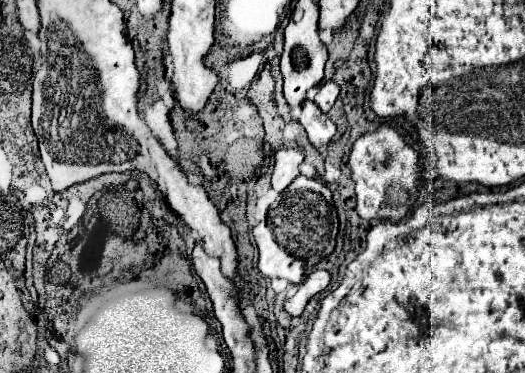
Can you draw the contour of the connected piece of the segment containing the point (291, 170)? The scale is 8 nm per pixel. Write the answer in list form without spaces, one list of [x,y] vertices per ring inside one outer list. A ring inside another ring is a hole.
[[[279,149],[273,153],[273,175],[271,175],[271,187],[281,193],[297,175],[299,165],[303,161],[303,151],[299,149]]]

